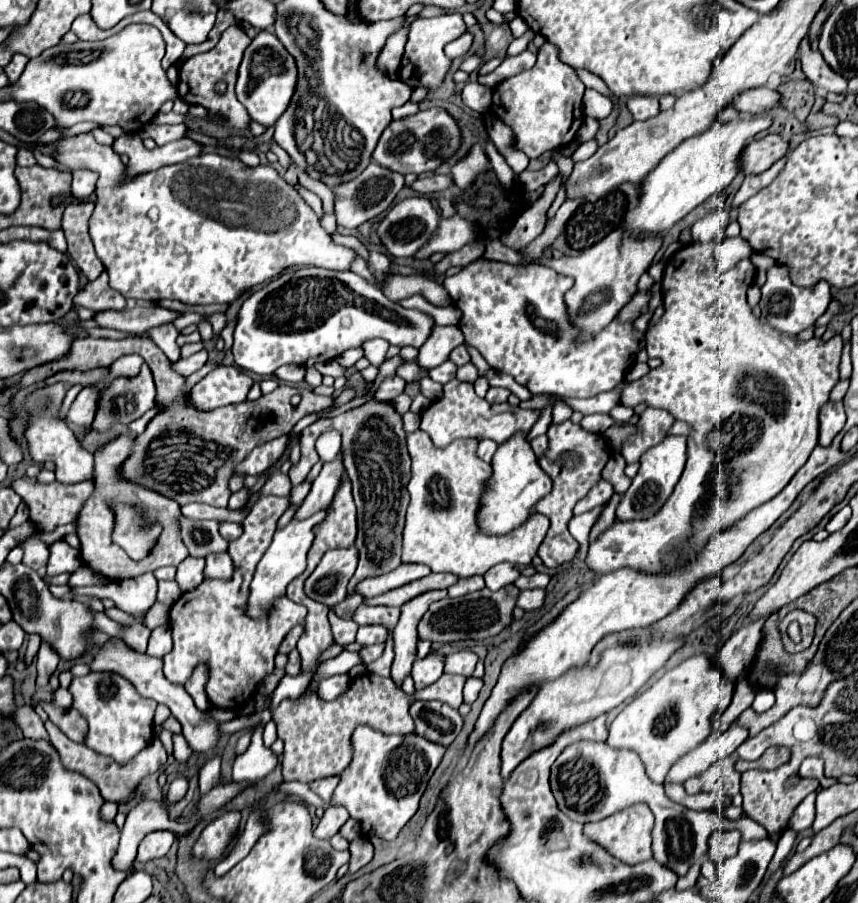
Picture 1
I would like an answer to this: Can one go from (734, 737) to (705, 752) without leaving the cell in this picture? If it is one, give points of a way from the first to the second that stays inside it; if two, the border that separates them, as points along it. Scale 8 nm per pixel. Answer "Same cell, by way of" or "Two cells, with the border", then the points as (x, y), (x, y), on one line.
Same cell, by way of (720, 746)

